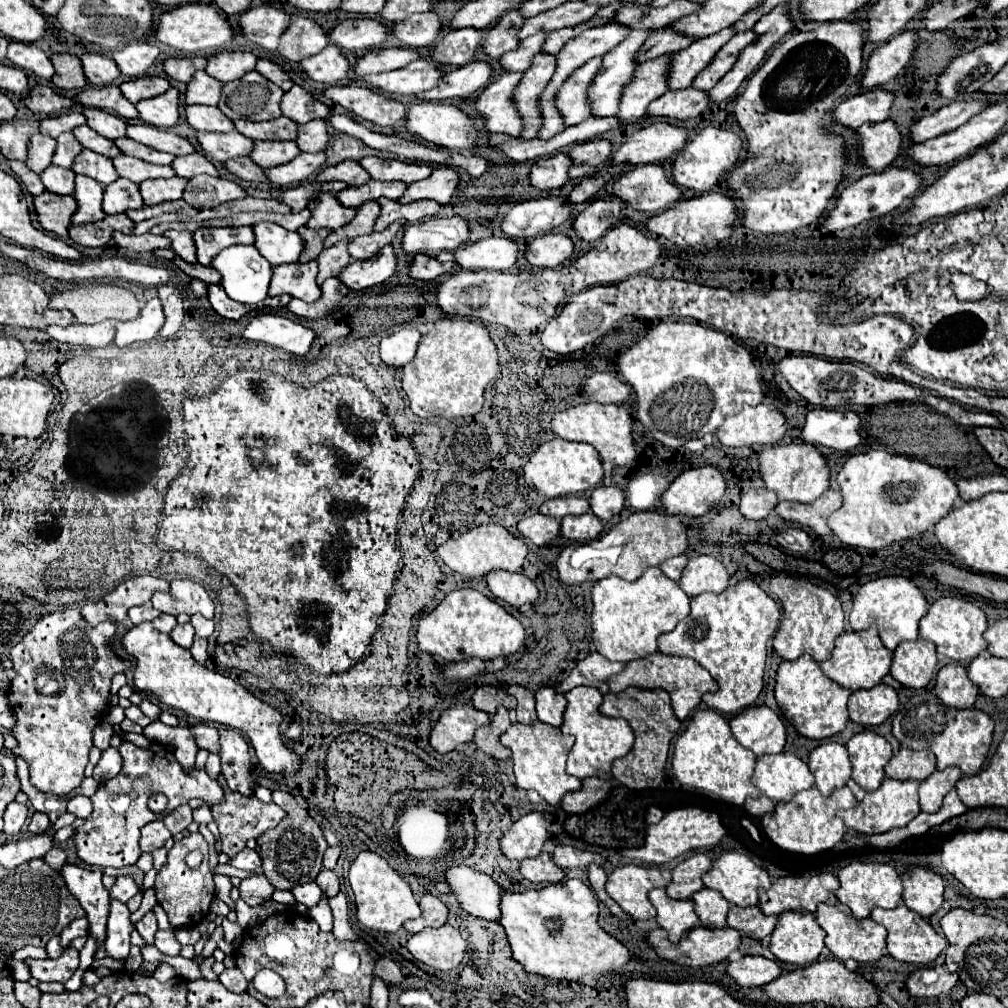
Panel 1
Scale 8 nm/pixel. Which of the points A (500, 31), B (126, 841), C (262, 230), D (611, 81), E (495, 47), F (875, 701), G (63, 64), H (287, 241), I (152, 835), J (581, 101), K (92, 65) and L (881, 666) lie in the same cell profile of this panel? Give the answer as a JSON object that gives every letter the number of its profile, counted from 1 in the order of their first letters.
{"A":1,"B":2,"C":3,"D":4,"E":1,"F":5,"G":6,"H":3,"I":7,"J":8,"K":9,"L":10}

